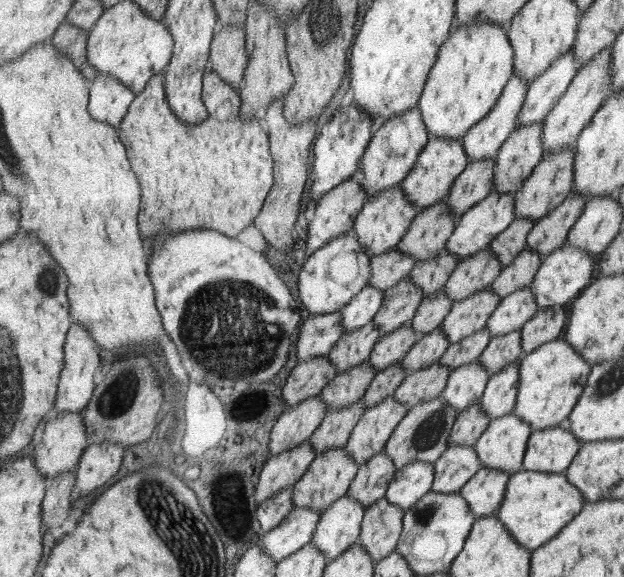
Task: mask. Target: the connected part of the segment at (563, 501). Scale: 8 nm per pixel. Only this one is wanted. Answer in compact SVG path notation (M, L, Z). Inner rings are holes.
M520 470L510 477L505 499L497 515L506 529L514 534L514 539L533 552L549 543L563 527L572 522L584 504L580 489L570 484L563 473Z

